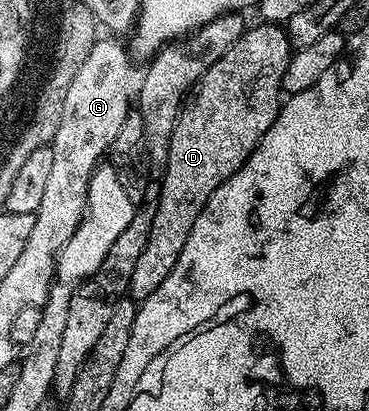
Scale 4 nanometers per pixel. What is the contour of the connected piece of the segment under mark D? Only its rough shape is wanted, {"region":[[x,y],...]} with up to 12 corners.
{"region":[[257,23],[181,106],[128,296],[279,120],[288,32]]}

